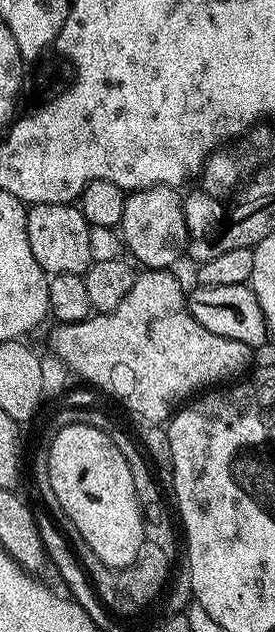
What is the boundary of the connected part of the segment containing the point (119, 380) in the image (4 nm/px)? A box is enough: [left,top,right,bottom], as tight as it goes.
[49,269,251,424]

